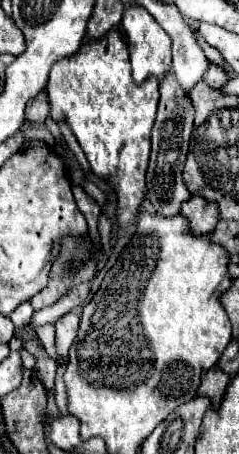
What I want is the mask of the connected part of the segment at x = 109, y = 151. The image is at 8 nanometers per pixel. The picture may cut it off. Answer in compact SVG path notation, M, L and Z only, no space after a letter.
M113 27L99 39L87 39L73 57L57 61L53 73L49 73L47 93L51 117L69 123L91 171L115 189L119 227L135 221L145 191L145 173L151 149L149 133L155 123L159 81L149 77L145 85L137 85L131 79L129 47L121 41L117 27Z

